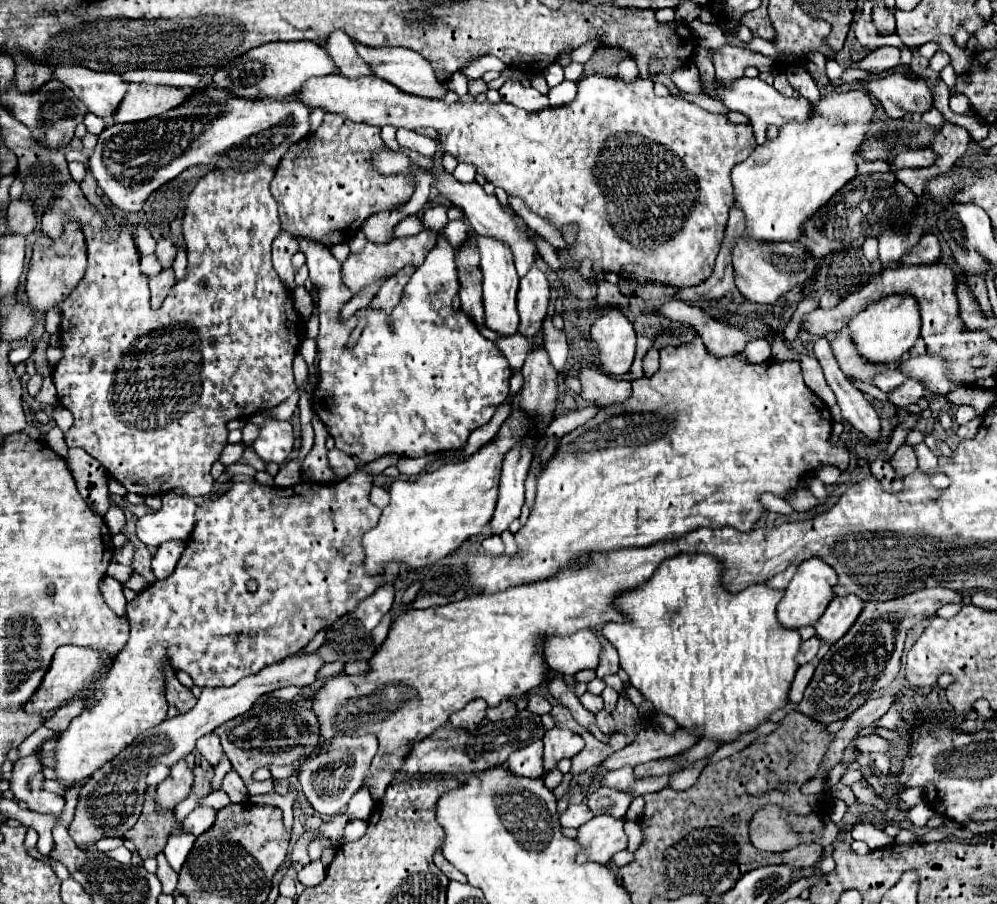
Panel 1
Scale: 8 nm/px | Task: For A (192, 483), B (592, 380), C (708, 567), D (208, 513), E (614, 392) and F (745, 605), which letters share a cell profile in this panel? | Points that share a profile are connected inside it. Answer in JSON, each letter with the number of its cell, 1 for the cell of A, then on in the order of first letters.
{"A":1,"B":2,"C":3,"D":4,"E":2,"F":3}

